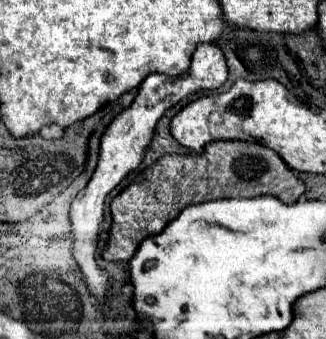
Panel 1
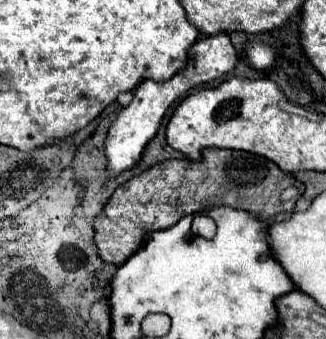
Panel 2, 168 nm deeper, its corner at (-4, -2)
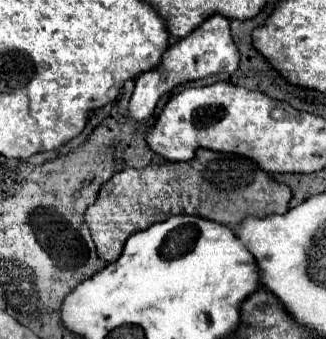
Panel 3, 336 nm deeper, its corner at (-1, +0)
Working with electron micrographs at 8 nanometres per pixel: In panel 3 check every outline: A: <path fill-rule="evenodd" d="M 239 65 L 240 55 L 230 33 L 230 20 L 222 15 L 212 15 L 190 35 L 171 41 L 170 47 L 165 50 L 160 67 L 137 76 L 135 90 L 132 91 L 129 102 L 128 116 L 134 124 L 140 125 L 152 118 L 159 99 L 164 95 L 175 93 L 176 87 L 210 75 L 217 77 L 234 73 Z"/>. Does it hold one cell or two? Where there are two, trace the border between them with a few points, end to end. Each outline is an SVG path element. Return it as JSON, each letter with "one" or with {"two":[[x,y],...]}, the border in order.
{"A":"one"}

